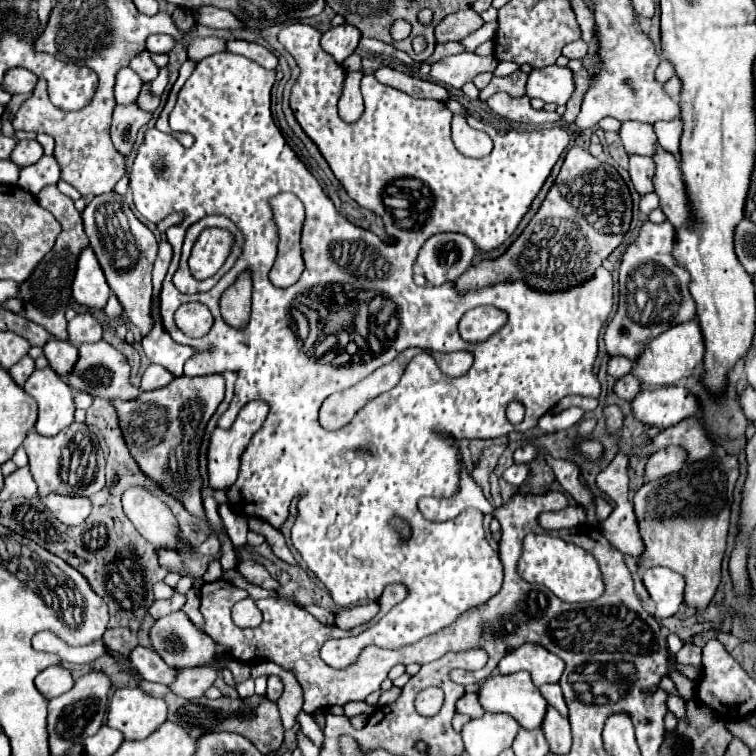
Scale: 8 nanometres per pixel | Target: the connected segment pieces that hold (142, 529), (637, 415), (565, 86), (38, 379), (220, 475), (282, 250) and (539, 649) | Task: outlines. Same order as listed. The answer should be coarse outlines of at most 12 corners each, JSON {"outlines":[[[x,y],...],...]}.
{"outlines":[[[139,486],[123,510],[157,550],[187,542],[177,518]],[[683,386],[643,388],[633,418],[667,428],[699,410]],[[535,68],[527,96],[565,106],[573,94],[569,68]],[[51,368],[23,390],[39,404],[39,434],[73,422],[73,390]],[[263,400],[245,404],[231,430],[217,428],[209,444],[209,486],[228,489],[239,456],[263,426]],[[293,194],[269,203],[279,233],[269,279],[295,284],[303,272],[299,236],[305,208]],[[539,644],[507,652],[501,674],[525,670],[533,684],[557,682],[565,664]]]}

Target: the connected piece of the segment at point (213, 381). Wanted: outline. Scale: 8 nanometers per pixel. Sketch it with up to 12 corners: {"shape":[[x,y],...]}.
{"shape":[[219,374],[113,400],[127,448],[203,516],[199,448]]}

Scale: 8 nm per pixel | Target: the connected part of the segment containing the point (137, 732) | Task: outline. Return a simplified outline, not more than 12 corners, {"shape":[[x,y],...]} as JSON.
{"shape":[[141,688],[113,692],[106,724],[143,740],[167,704]]}

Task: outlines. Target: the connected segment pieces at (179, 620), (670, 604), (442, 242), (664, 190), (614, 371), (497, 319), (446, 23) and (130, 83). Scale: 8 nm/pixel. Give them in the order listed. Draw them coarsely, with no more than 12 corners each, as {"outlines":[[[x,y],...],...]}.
{"outlines":[[[183,610],[149,628],[171,668],[213,664],[223,652]],[[663,566],[641,580],[657,618],[669,618],[683,602],[681,574]],[[435,234],[417,264],[429,284],[455,282],[475,256],[465,234]],[[655,144],[653,188],[667,220],[689,222],[679,162]],[[611,356],[607,374],[621,378],[629,374],[631,360],[623,356]],[[493,306],[469,310],[459,322],[463,340],[487,340],[507,321]],[[472,7],[449,14],[435,28],[437,42],[460,41],[483,19]],[[123,68],[115,82],[115,102],[133,104],[141,92],[141,78]]]}

